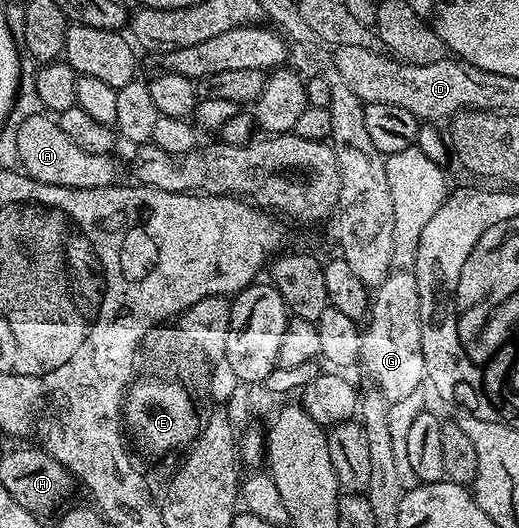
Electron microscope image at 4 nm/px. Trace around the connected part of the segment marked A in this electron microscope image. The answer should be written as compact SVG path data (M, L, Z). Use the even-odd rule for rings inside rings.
M47 112L29 116L29 120L17 126L17 152L22 173L41 184L76 190L109 186L116 181L115 166L110 162L112 159L105 154L77 148L77 144L73 144L73 140L61 132L58 121Z

